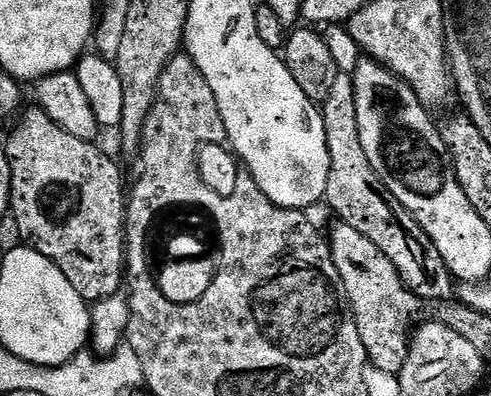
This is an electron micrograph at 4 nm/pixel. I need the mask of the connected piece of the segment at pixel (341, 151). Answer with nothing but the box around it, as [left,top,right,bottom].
[320,73,455,302]

